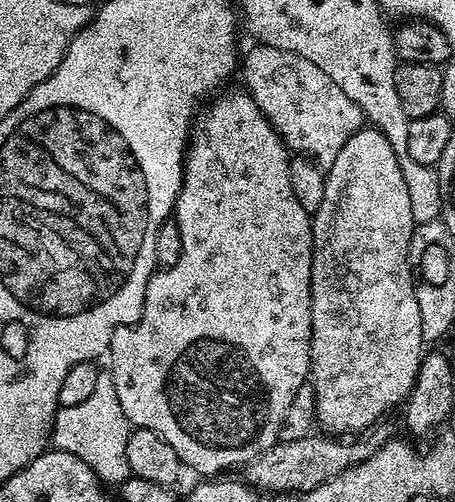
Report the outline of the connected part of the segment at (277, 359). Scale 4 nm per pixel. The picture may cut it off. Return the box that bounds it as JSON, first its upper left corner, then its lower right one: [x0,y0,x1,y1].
[107,90,313,477]

